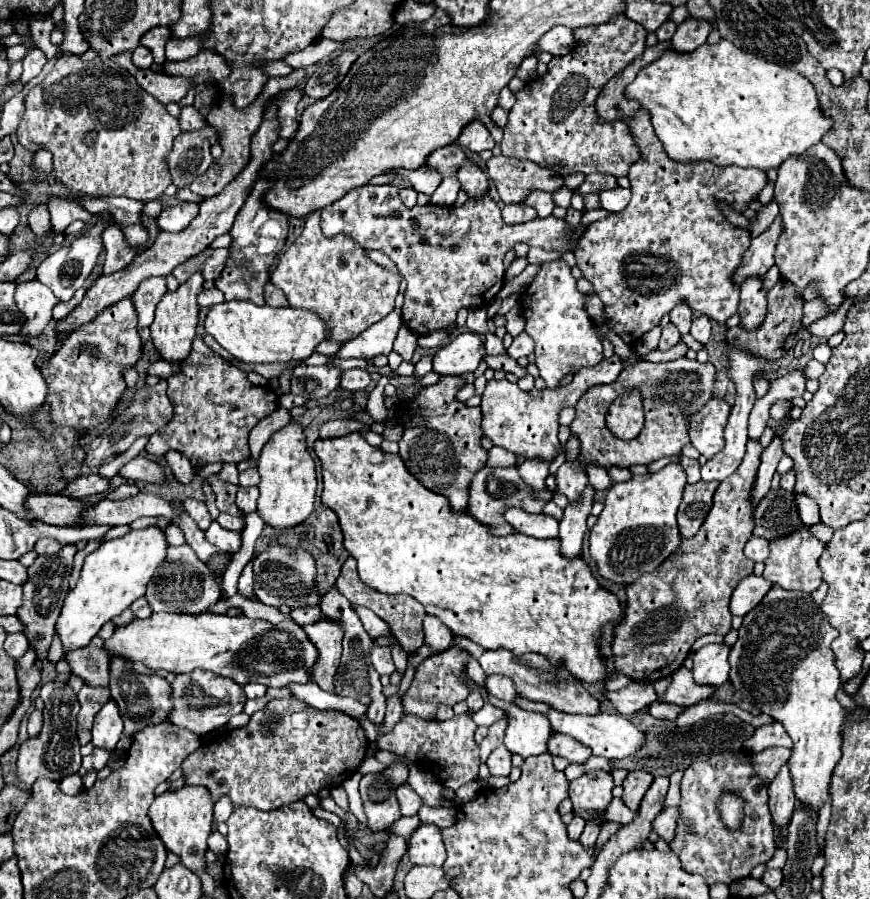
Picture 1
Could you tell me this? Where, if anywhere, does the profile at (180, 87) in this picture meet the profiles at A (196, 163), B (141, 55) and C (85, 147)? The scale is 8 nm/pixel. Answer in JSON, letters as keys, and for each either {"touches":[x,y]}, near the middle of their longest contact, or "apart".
{"A":"apart","B":{"touches":[135,65]},"C":{"touches":[137,82]}}

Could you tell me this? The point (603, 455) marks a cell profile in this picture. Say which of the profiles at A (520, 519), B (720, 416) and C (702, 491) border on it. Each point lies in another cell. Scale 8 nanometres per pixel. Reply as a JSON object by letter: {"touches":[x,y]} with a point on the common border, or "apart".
{"A":"apart","B":{"touches":[687,428]},"C":"apart"}

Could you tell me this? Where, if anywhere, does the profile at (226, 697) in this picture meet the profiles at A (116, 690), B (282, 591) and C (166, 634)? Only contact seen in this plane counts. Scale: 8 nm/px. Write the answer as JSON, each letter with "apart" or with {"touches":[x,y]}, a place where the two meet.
{"A":{"touches":[171,703]},"B":"apart","C":{"touches":[213,673]}}

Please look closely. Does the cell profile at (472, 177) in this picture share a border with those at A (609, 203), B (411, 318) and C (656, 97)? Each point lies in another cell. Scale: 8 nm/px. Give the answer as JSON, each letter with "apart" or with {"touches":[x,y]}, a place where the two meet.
{"A":"apart","B":{"touches":[478,196]},"C":"apart"}

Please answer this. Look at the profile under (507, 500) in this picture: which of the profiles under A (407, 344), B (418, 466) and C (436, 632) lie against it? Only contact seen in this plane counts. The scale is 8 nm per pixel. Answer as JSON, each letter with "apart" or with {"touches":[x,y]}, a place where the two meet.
{"A":"apart","B":{"touches":[470,485]},"C":"apart"}

